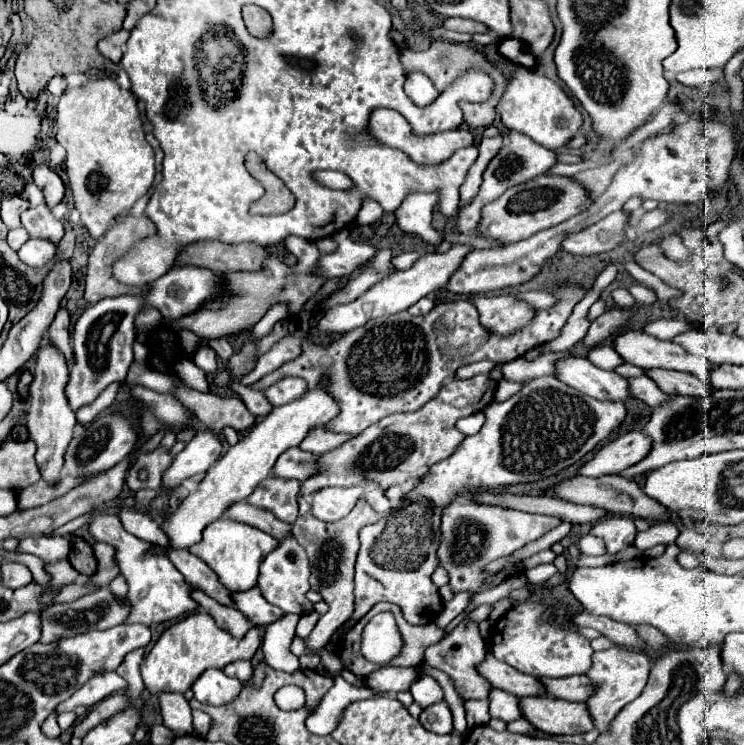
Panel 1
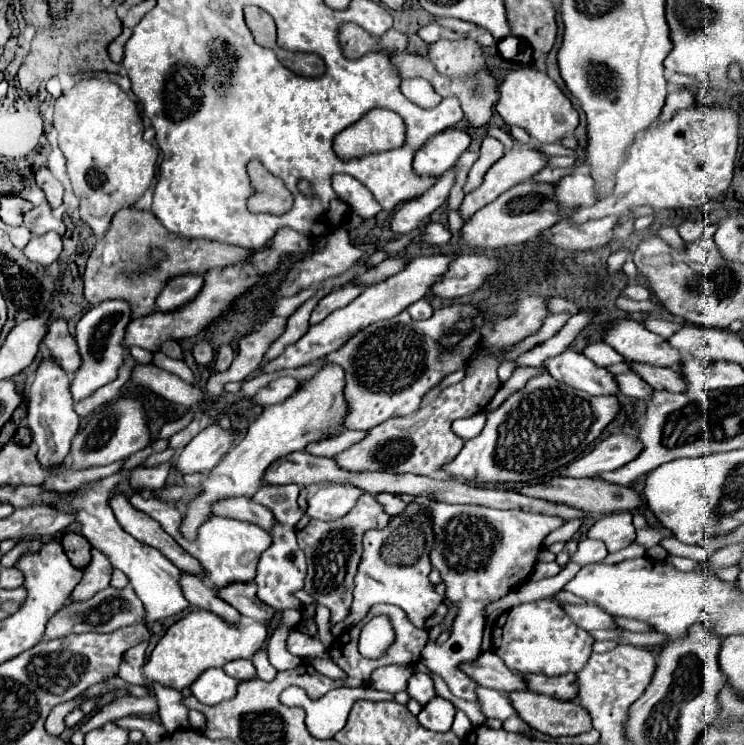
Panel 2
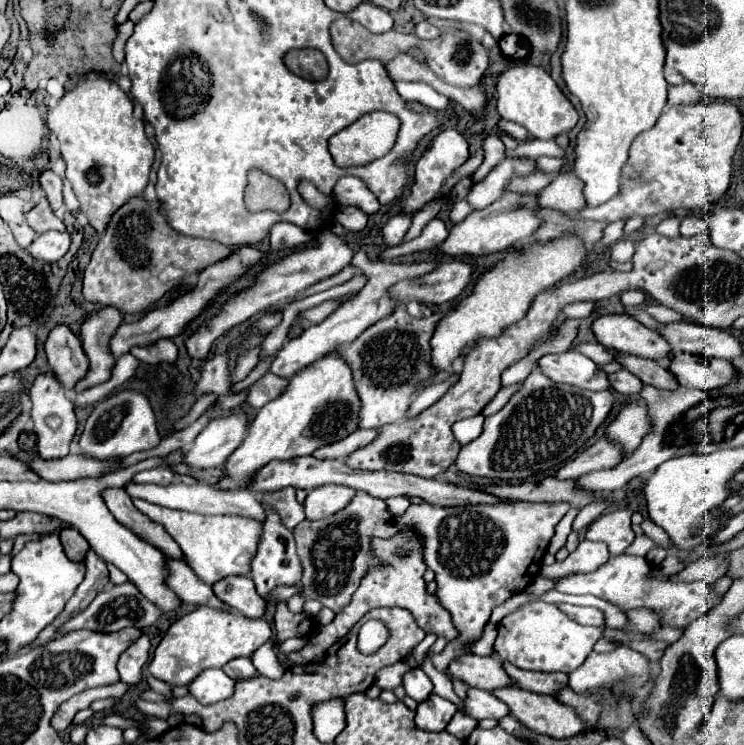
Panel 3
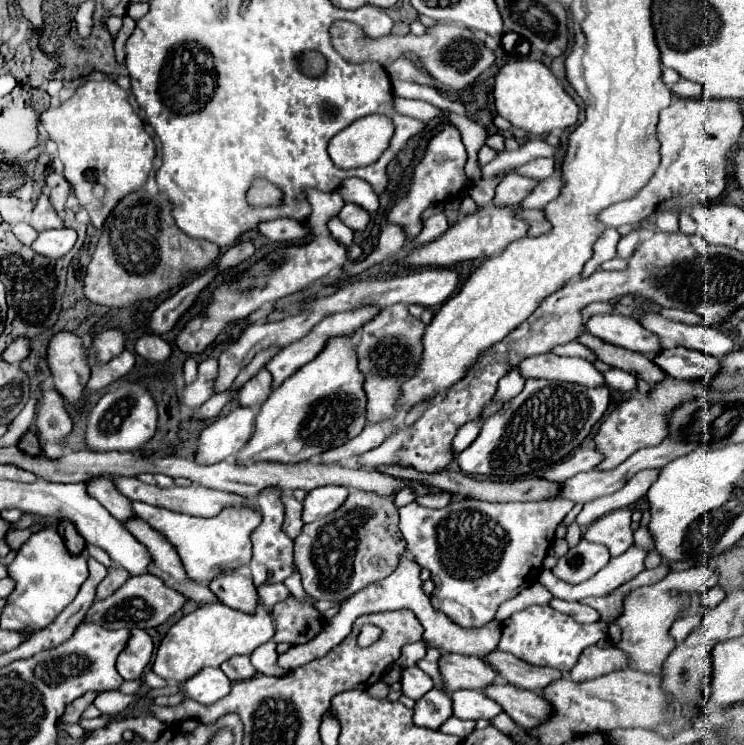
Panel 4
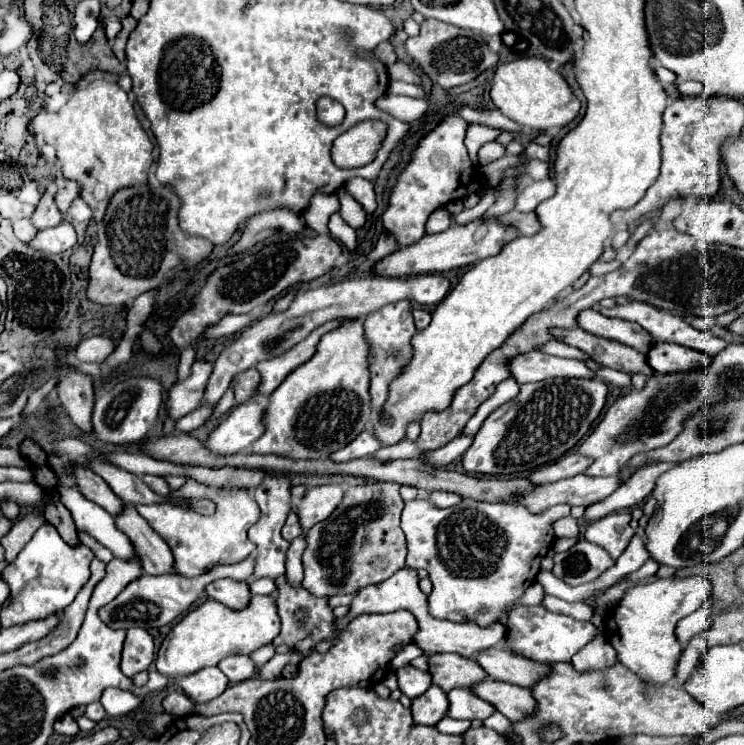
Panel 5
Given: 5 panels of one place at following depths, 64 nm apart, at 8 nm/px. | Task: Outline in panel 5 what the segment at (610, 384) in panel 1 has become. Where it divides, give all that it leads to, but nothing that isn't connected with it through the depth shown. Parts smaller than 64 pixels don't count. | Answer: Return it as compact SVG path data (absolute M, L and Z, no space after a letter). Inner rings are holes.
M526 352L508 362L510 376L518 384L540 382L546 378L592 378L594 372L584 366L580 360L566 360L548 356L542 352Z

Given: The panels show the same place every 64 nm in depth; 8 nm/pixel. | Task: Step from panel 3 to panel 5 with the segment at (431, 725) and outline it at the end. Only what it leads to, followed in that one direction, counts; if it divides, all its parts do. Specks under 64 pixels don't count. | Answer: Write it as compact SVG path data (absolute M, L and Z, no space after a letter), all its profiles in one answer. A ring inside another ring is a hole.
M430 686L422 696L412 700L412 718L416 724L424 726L436 726L436 722L446 714L448 710L448 698L446 692L438 686Z

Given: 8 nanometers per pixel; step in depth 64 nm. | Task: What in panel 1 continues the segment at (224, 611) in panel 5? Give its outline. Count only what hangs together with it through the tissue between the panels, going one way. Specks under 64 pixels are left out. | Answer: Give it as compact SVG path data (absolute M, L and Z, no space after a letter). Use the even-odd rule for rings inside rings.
M194 612L176 624L172 624L160 640L154 644L150 654L142 662L142 680L152 694L160 692L186 692L196 678L208 668L224 668L236 660L250 660L262 642L262 630L252 626L248 636L236 640L230 632L224 632L212 616L206 612Z

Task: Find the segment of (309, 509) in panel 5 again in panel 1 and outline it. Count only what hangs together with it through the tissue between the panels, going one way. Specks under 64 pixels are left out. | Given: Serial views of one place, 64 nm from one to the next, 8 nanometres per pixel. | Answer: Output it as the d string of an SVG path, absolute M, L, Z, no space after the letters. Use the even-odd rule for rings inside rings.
M362 486L352 488L322 488L312 496L312 514L324 522L342 520L362 496Z

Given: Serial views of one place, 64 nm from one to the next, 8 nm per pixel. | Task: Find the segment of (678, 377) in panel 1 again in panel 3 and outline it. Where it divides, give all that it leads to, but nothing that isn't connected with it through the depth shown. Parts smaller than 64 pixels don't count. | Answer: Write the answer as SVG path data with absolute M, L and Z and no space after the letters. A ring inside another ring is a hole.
M616 352L616 362L620 366L624 366L628 372L632 372L634 376L638 376L644 384L650 384L654 388L674 390L678 386L674 376L660 362L644 360L644 358L638 358L638 356L628 356L628 354L622 354L622 352Z

